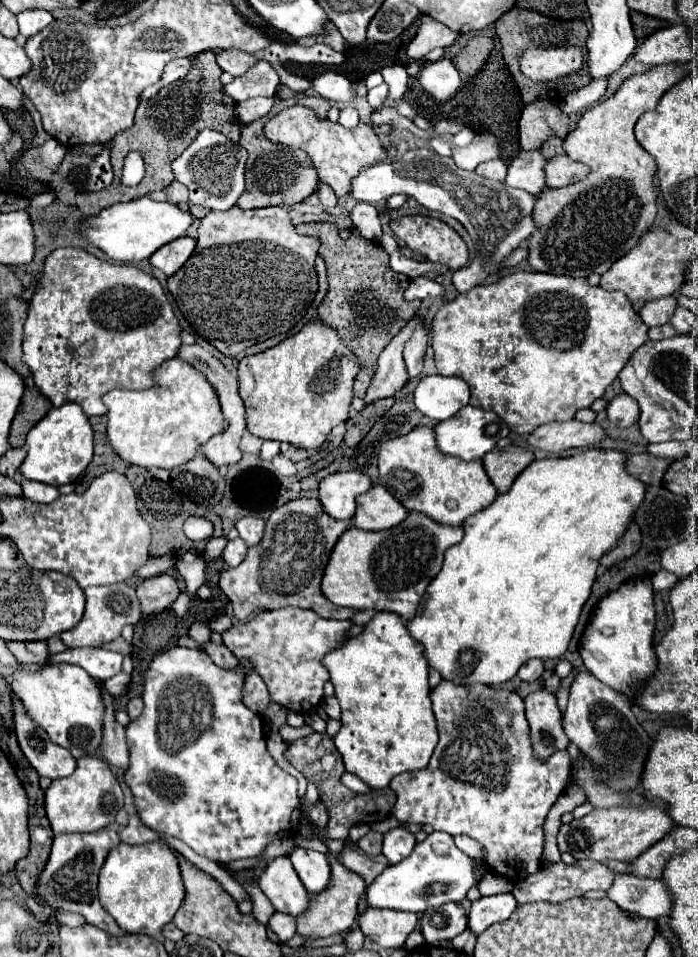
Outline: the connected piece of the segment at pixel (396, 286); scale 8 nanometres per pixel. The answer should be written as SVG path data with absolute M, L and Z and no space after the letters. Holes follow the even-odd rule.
M300 223L296 231L302 235L312 235L320 239L320 255L328 265L328 295L318 307L318 319L332 327L338 337L344 337L350 343L352 353L360 361L362 369L354 379L354 395L364 397L368 391L368 383L376 371L376 359L382 349L392 341L392 337L418 313L420 301L406 301L404 291L410 279L402 273L396 273L388 265L388 253L378 249L372 241L364 237L350 235L342 239L334 223ZM360 319L364 323L364 335L356 339L352 331L348 331L350 321Z

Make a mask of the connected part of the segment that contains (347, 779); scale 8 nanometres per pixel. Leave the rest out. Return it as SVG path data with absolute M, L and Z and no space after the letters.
M344 772L341 777L342 783L356 794L365 794L370 791L370 788L359 777L352 775L352 773Z

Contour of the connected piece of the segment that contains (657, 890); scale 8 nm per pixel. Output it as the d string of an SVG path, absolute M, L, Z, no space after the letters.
M618 875L606 895L622 909L646 919L658 919L668 915L672 909L672 895L662 879L636 879L634 875Z

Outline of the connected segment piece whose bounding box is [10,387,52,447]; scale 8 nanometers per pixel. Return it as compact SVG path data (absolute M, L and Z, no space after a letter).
M26 387L20 409L12 421L10 445L22 447L26 441L26 433L50 411L50 407L52 407L52 403L36 387Z

